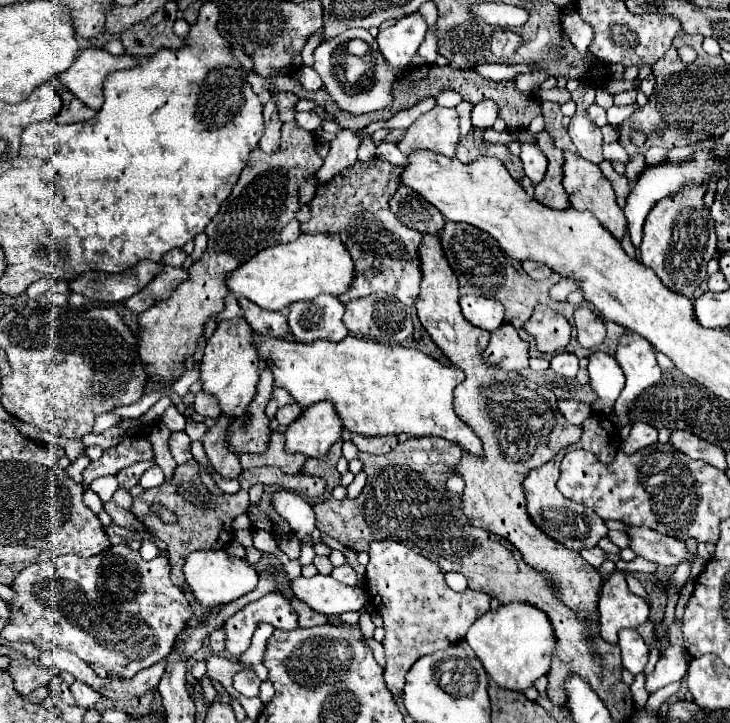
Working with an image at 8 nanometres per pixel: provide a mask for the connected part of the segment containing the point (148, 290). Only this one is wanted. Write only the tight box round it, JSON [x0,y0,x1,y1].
[126,262,186,314]

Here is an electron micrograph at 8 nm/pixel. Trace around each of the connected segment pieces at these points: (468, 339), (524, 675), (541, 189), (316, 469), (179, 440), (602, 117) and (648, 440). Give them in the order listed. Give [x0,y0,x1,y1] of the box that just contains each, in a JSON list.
[[416,234,602,626],[466,604,554,690],[534,132,568,208],[302,440,342,500],[168,432,192,464],[588,104,608,126],[622,422,658,454]]

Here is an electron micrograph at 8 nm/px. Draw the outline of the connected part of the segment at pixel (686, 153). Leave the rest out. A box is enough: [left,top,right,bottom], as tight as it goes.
[666,144,694,164]

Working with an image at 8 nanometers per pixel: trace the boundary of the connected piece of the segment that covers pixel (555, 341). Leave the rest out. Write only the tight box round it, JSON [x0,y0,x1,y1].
[526,304,570,352]

